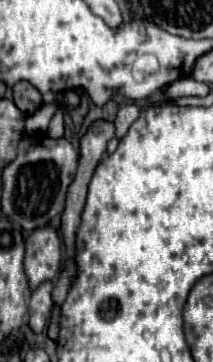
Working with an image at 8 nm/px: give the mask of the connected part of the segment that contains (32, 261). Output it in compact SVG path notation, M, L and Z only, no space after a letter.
M51 225L37 227L25 243L25 273L27 273L31 289L41 285L43 281L55 281L59 277L59 271L61 271L61 239L55 227Z

